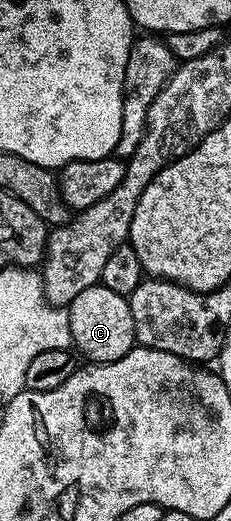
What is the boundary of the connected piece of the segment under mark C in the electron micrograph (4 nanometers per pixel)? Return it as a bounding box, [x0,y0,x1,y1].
[66,283,136,364]

